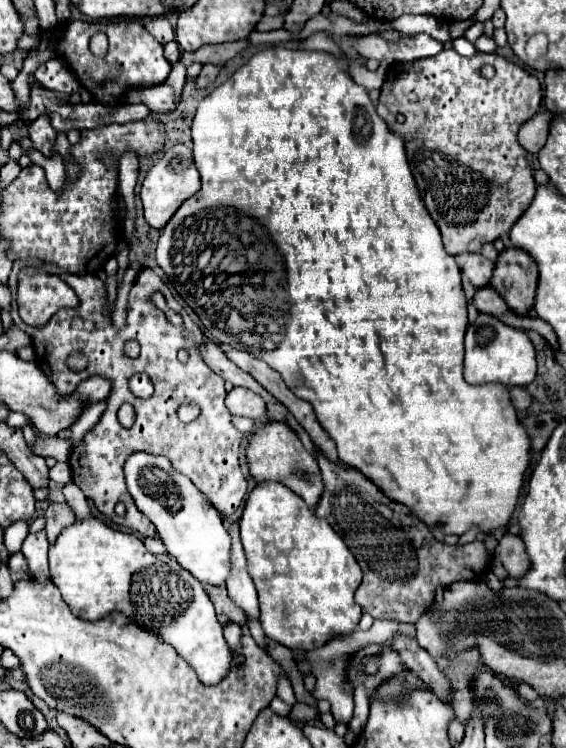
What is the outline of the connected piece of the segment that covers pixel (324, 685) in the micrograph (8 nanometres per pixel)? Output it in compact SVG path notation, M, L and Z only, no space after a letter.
M375 621L369 631L355 629L351 635L333 637L325 647L307 653L303 663L297 663L299 669L303 671L303 675L311 669L311 673L317 679L313 695L317 699L327 699L331 703L331 711L335 713L337 723L345 723L347 725L351 721L351 717L353 717L353 697L351 697L351 691L349 691L349 687L345 683L345 665L347 665L345 657L353 655L353 651L357 651L357 647L363 647L365 643L373 643L373 641L381 641L383 643L383 639L389 639L389 637L393 639L393 635L399 635L399 633L415 637L415 625L405 625L405 623L399 623L399 621Z

